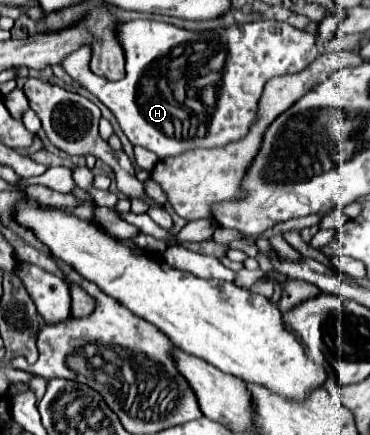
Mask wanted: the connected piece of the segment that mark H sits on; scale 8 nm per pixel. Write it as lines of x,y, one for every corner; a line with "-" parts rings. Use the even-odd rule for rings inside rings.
133,20
117,24
115,34
125,52
125,78
109,82
95,76
89,68
91,44
81,44
75,52
67,54
61,66
75,82
97,96
113,112
133,146
143,146
155,152
161,160
169,156
181,156
195,148
221,148
237,142
239,138
245,138
257,120
259,98
267,80
273,76
301,72
317,56
321,56
317,32
311,34
277,20
235,24
217,32
189,32
167,22

